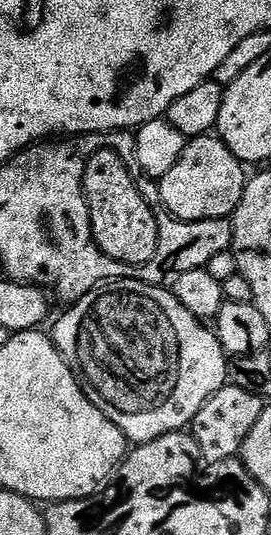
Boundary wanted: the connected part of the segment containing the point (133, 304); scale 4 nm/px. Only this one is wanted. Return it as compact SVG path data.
M116 280L94 288L85 298L70 305L55 324L55 349L79 378L83 393L127 435L132 445L153 442L170 432L182 432L217 390L228 383L228 355L214 331L198 320L166 287L142 284L136 280Z

